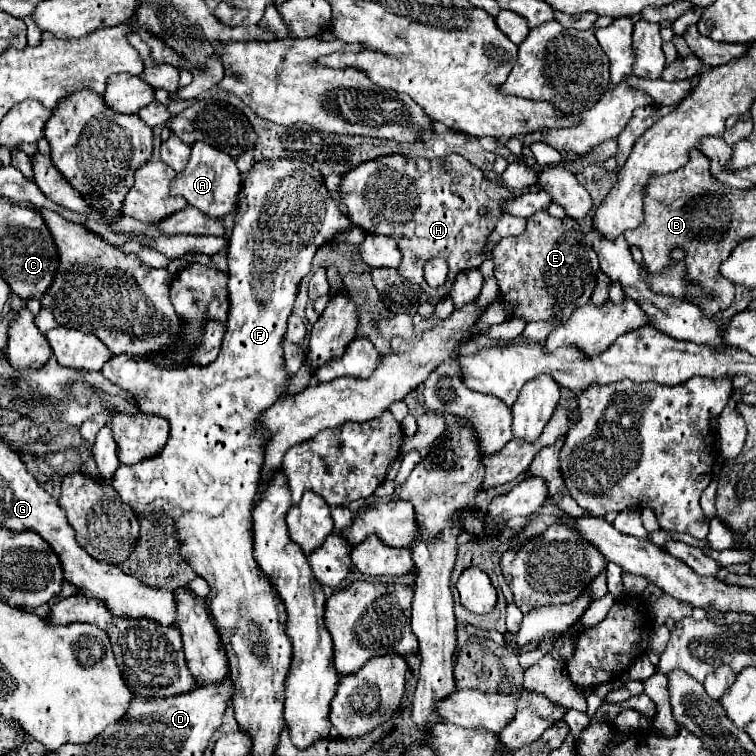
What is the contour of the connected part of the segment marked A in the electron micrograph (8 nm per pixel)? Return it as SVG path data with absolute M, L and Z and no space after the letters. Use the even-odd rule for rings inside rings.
M193 144L193 152L191 152L191 160L187 162L187 168L179 172L171 184L173 196L175 194L183 196L191 206L199 208L203 214L213 218L223 218L235 210L239 190L241 190L241 172L237 170L235 160L229 154L209 144Z

